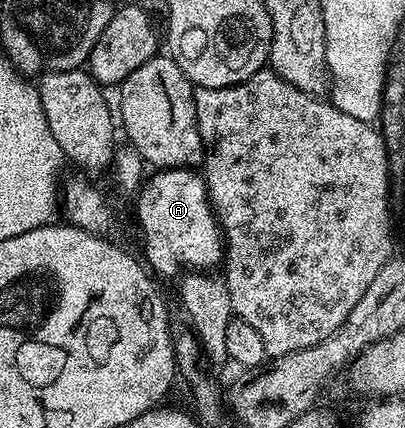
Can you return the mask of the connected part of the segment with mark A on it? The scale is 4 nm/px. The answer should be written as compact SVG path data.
M195 168L156 169L153 174L152 178L149 176L139 186L140 194L136 197L136 221L140 224L140 237L144 240L143 260L147 268L157 278L179 278L185 271L215 270L215 265L217 268L226 257L224 238L220 232L220 222L212 211L212 202L208 199L208 184L204 182L203 176Z

